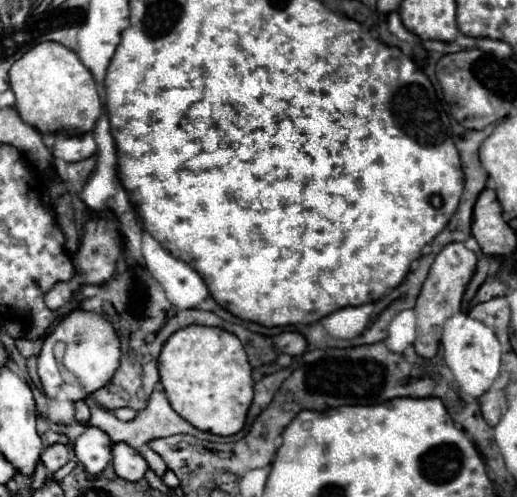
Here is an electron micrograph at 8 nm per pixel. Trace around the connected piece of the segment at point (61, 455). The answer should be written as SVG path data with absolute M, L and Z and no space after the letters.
M56 443L42 453L42 461L50 473L56 473L60 467L64 467L68 459L70 459L70 451L62 443Z

